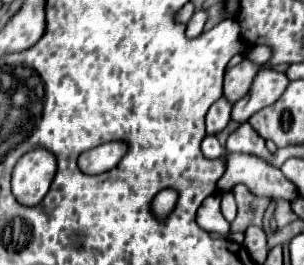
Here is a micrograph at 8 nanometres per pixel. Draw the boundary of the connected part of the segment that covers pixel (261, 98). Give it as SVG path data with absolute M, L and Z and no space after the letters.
M260 69L254 77L248 93L238 99L238 103L232 109L232 121L244 123L248 121L256 111L272 105L288 87L288 77L278 71Z

